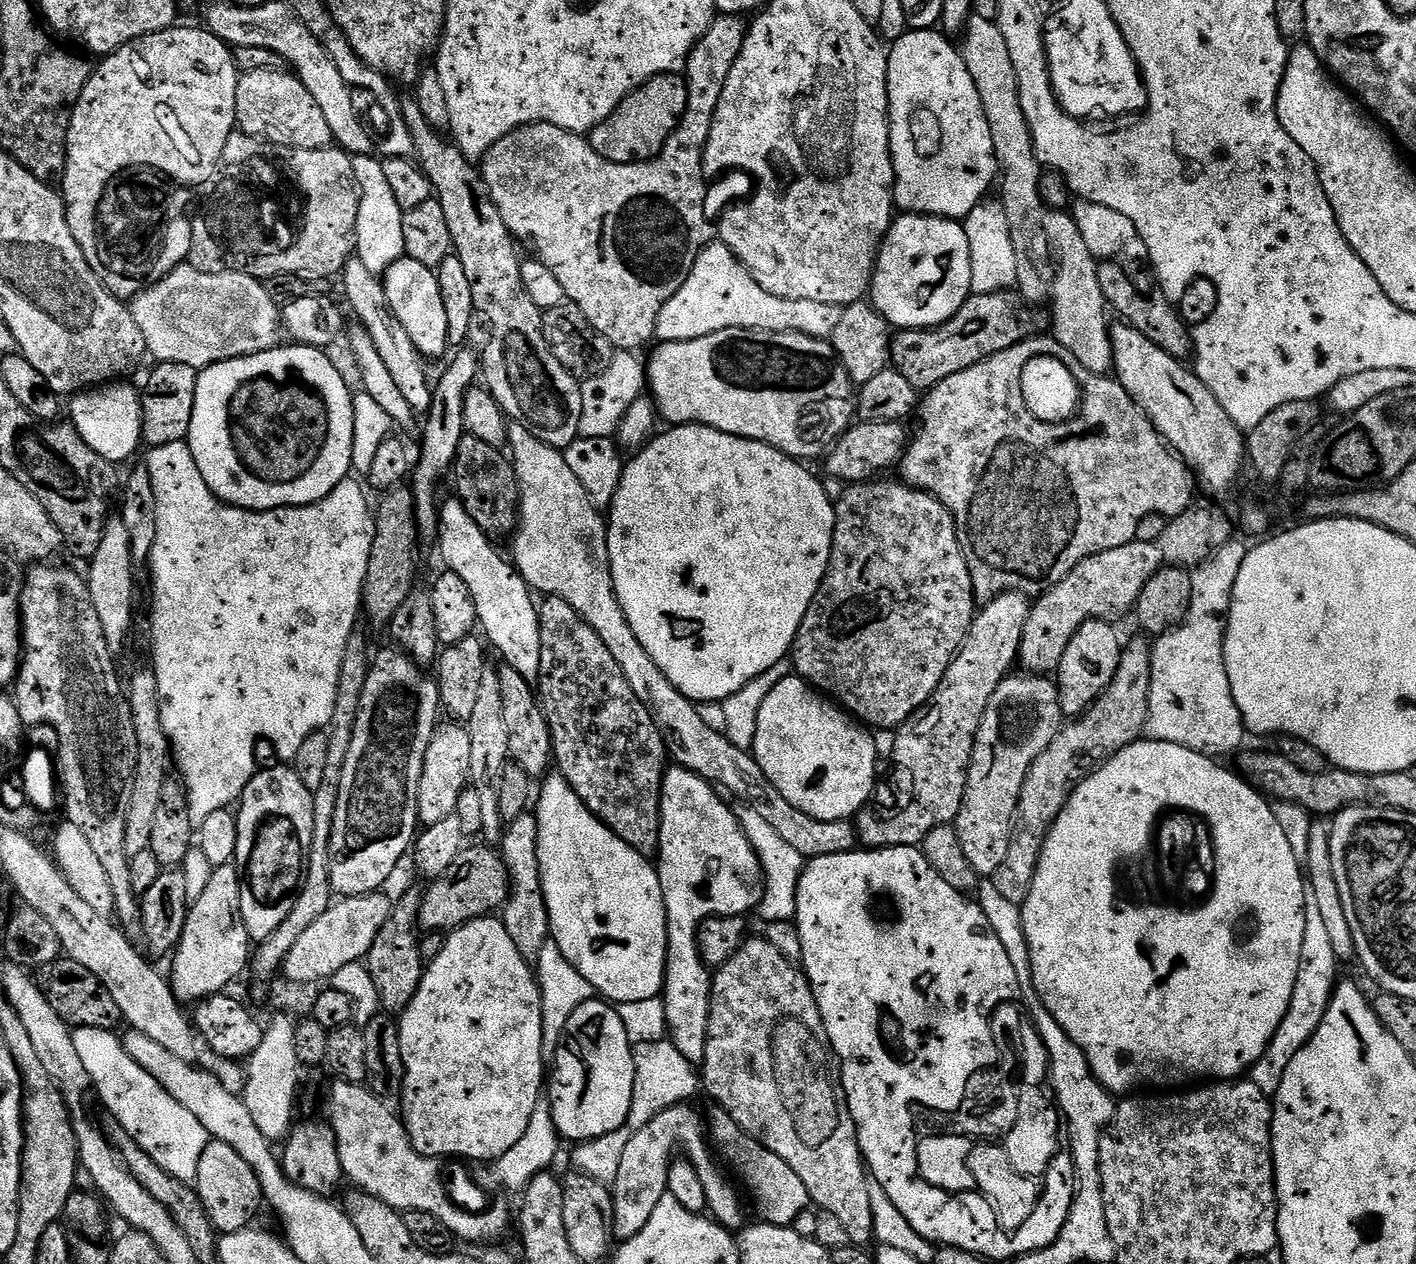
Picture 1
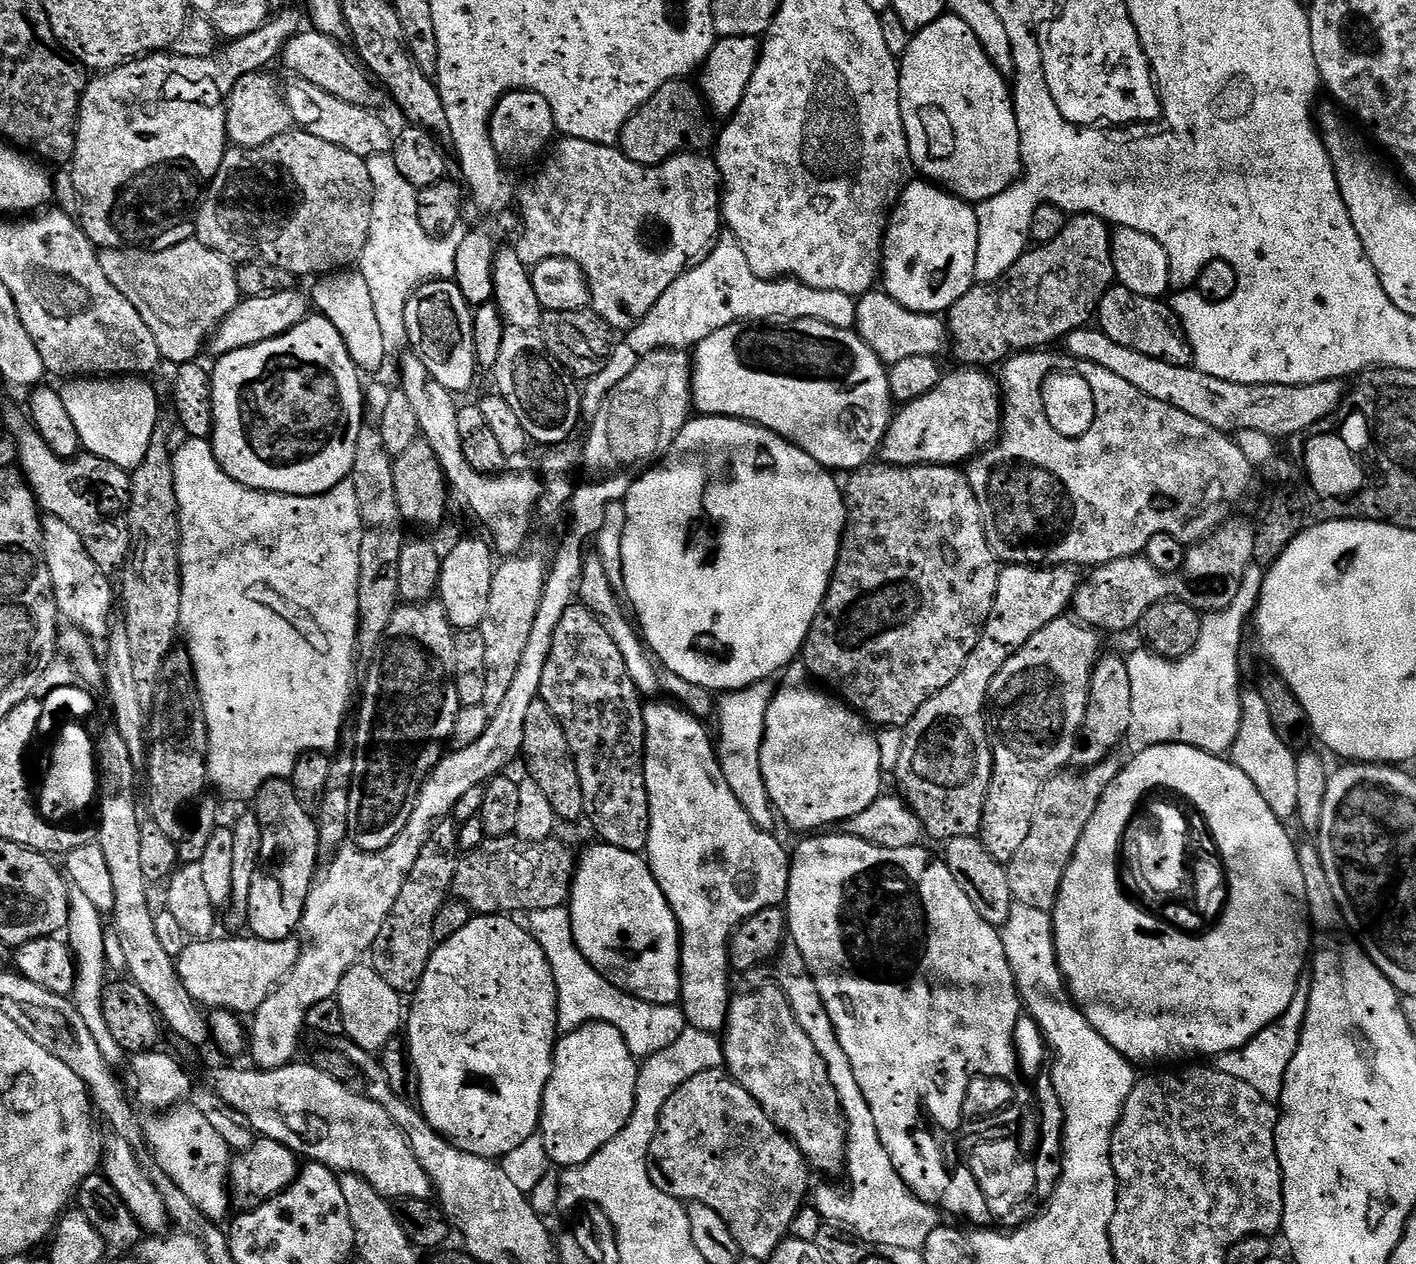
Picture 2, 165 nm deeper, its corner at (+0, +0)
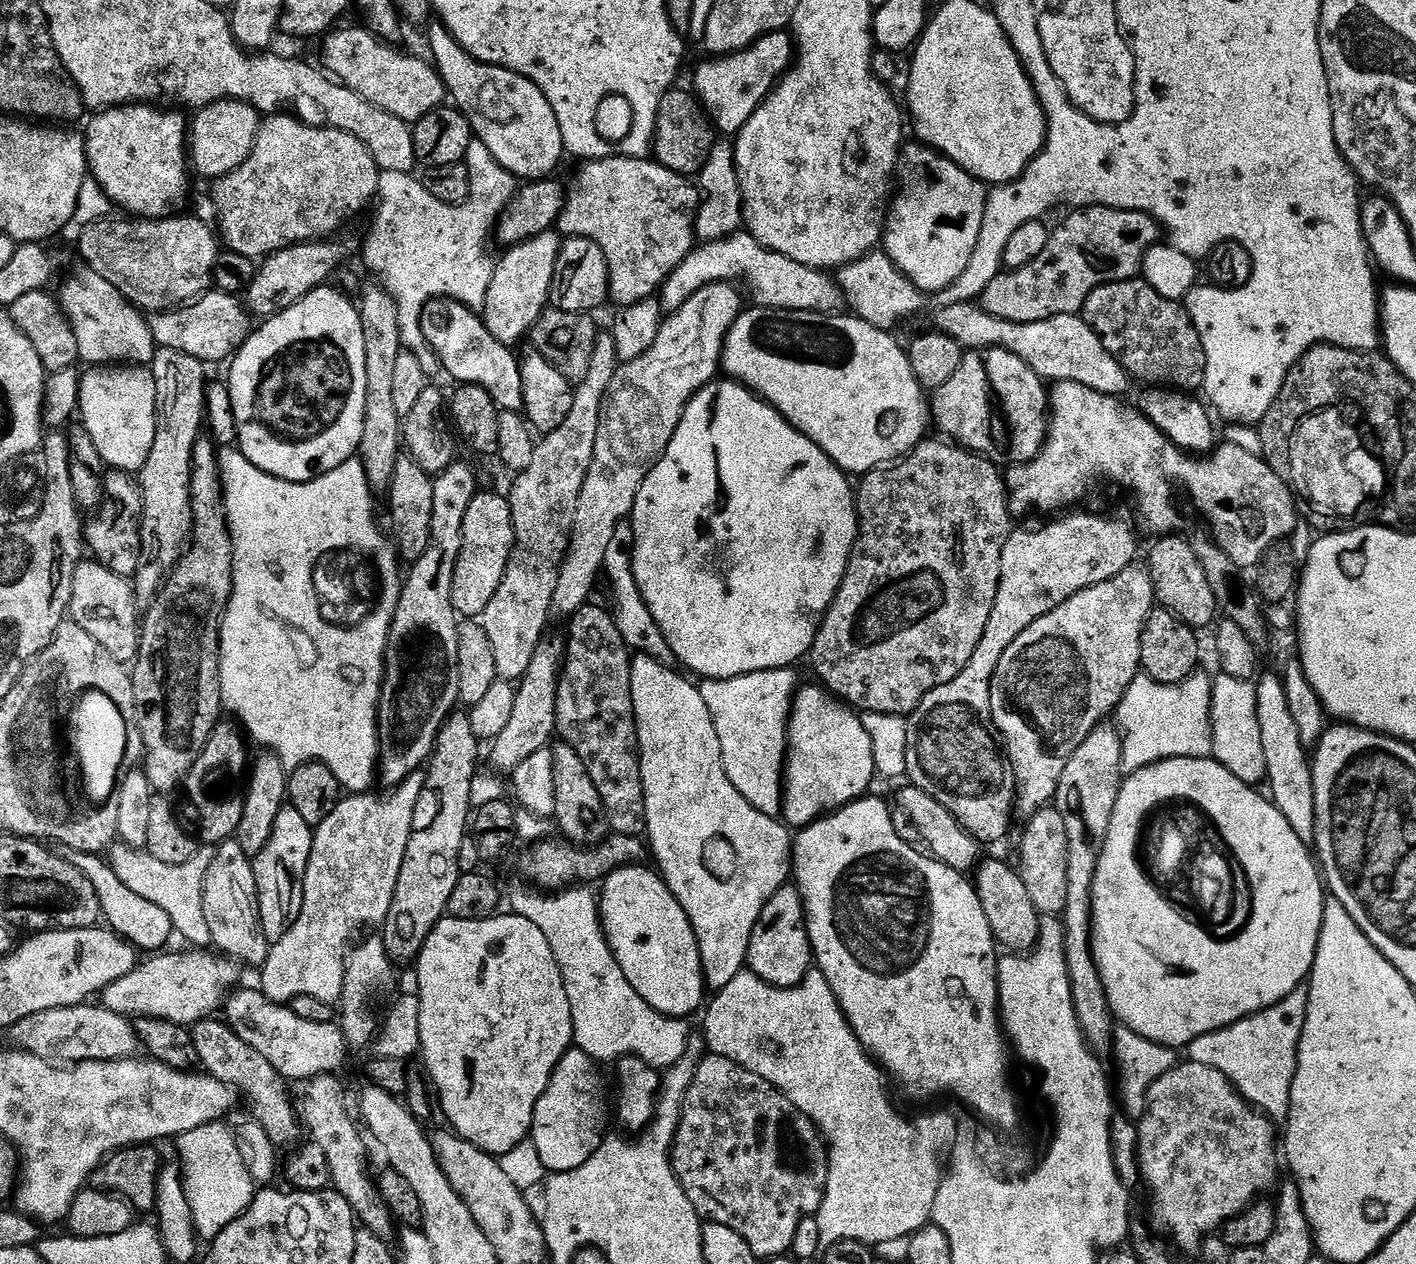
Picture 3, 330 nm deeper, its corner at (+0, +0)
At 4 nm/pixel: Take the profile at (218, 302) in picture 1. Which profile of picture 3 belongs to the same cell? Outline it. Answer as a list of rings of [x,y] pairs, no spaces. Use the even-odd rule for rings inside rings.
[[[173,214],[162,220],[109,218],[85,228],[78,241],[80,256],[91,271],[114,286],[131,304],[148,314],[166,312],[199,300],[213,287],[212,271],[216,265],[218,236],[213,225],[202,222],[195,214]]]

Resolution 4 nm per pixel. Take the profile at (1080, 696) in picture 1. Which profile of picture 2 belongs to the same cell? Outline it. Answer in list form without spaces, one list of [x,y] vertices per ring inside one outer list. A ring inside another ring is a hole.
[[[1101,655],[1096,662],[1096,668],[1092,671],[1090,678],[1090,694],[1086,706],[1086,718],[1080,727],[1080,737],[1076,740],[1076,749],[1072,755],[1072,764],[1077,769],[1092,768],[1106,757],[1117,751],[1119,744],[1125,743],[1128,727],[1130,726],[1130,674],[1128,673],[1128,661],[1123,655],[1108,656]]]

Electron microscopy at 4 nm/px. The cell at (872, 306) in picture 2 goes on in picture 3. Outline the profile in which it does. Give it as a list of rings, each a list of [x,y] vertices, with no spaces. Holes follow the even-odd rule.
[[[979,303],[946,304],[939,309],[941,312],[936,316],[936,324],[939,335],[948,336],[954,342],[958,342],[965,350],[985,348],[1005,348],[1018,355],[1028,366],[1032,367],[1037,374],[1046,382],[1074,382],[1088,386],[1091,390],[1098,390],[1107,396],[1123,397],[1124,391],[1134,384],[1132,376],[1118,362],[1118,358],[1106,350],[1099,334],[1091,328],[1083,315],[1055,316],[1046,318],[1040,322],[1014,322],[1006,318],[995,317]]]

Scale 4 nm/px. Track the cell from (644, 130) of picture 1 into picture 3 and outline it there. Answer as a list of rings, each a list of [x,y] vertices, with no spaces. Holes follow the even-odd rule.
[[[676,86],[669,90],[660,103],[660,118],[656,122],[654,159],[657,164],[666,166],[678,174],[696,178],[710,162],[710,154],[718,142],[718,129],[695,91],[688,89],[687,92],[686,89],[680,87]]]

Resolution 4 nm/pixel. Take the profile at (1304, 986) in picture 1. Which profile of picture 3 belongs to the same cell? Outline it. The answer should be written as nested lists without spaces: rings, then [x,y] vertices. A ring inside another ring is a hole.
[[[1301,986],[1295,988],[1282,1002],[1270,1006],[1266,1010],[1254,1013],[1210,1034],[1202,1034],[1202,1038],[1194,1038],[1186,1049],[1187,1059],[1198,1062],[1202,1066],[1210,1066],[1218,1070],[1218,1074],[1226,1074],[1226,1078],[1240,1092],[1240,1095],[1252,1105],[1253,1108],[1264,1113],[1269,1120],[1280,1122],[1287,1117],[1290,1106],[1290,1086],[1294,1082],[1296,1073],[1296,1059],[1298,1046],[1302,1038],[1302,1030],[1306,1022],[1308,1009],[1308,989]]]

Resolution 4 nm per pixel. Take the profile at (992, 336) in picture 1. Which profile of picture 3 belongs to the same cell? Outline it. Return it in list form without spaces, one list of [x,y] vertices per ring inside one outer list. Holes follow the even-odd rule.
[[[1093,206],[1077,208],[1069,211],[1069,216],[1057,228],[1051,229],[1052,237],[1046,242],[1046,250],[1030,262],[1030,266],[1001,270],[994,282],[986,286],[986,290],[978,301],[995,317],[1006,318],[1014,322],[1040,322],[1055,316],[1074,316],[1083,313],[1086,300],[1098,287],[1108,282],[1118,283],[1123,280],[1134,280],[1141,275],[1146,254],[1153,246],[1161,243],[1162,225],[1153,216],[1138,210],[1122,210]]]

